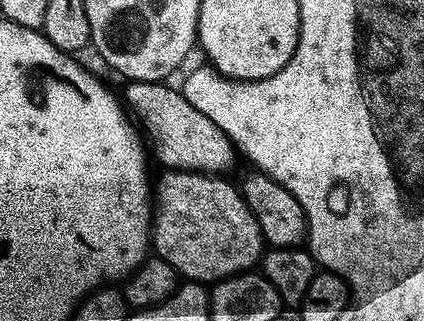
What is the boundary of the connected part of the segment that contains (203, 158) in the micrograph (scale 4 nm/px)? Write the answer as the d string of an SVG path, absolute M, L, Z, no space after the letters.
M131 81L126 86L126 106L129 108L130 114L137 120L142 134L149 137L150 154L154 158L155 155L159 158L163 169L219 175L227 173L227 170L234 165L235 158L237 158L235 144L231 142L227 133L219 128L218 123L209 121L209 117L205 117L205 113L193 109L193 105L189 105L189 101L185 101L182 90L175 88L174 91L173 88L167 87L171 85L166 82L141 81L137 83Z

